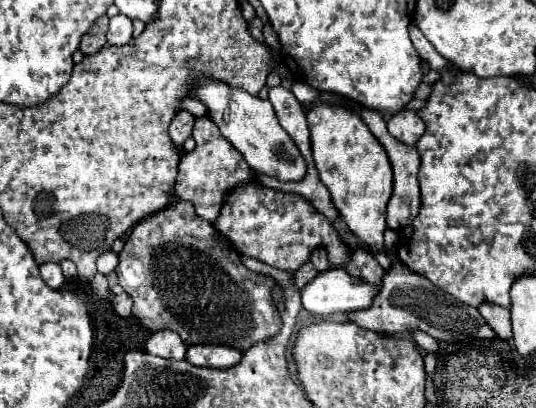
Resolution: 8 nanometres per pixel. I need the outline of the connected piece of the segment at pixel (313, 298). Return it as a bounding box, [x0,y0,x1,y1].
[301,269,377,317]

